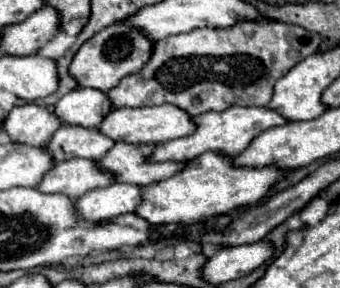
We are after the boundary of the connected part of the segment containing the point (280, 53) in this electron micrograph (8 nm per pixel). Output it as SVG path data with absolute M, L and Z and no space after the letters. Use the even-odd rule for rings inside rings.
M277 20L267 22L237 22L231 28L197 28L187 34L169 36L165 40L159 40L153 46L153 56L149 64L133 76L127 76L121 80L121 84L107 92L113 106L155 106L163 102L171 102L183 110L187 110L191 116L205 114L211 110L227 110L229 106L267 106L273 98L273 86L275 82L285 76L295 64L297 56L307 58L315 54L323 44L323 38L317 32L309 32L295 24L285 24Z

